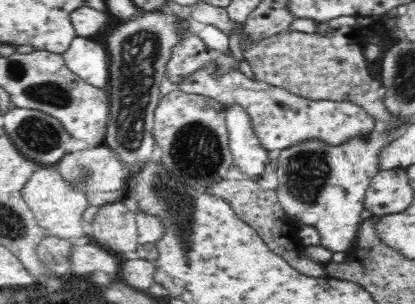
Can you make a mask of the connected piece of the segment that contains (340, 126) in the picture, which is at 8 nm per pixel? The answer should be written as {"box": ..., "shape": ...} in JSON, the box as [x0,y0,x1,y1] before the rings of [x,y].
{"box":[179,66,378,150],"shape":[[[209,66],[193,74],[193,78],[183,81],[179,88],[189,94],[201,94],[220,102],[225,109],[238,102],[248,112],[255,125],[257,137],[267,150],[283,150],[293,144],[319,139],[327,144],[343,144],[354,137],[369,135],[378,125],[364,108],[354,102],[343,100],[314,101],[297,96],[281,87],[247,78],[240,72],[213,77],[214,68]]]}

